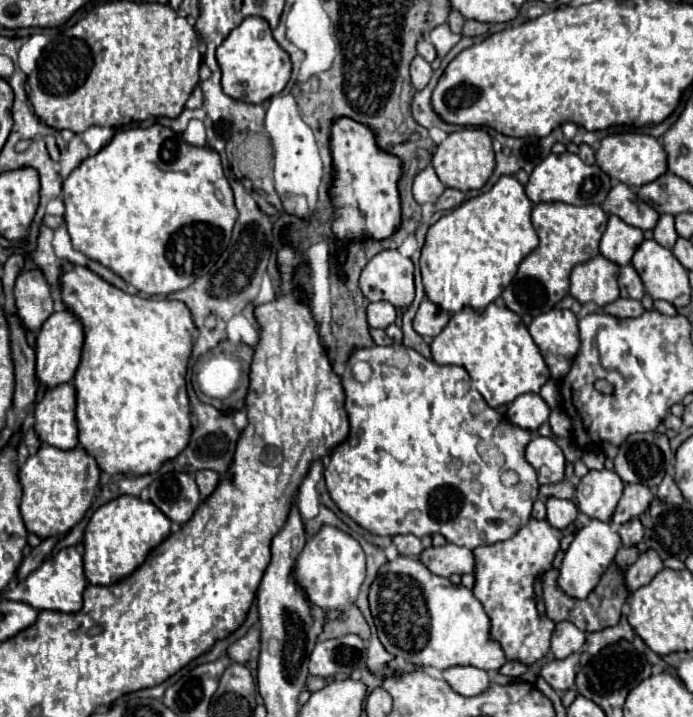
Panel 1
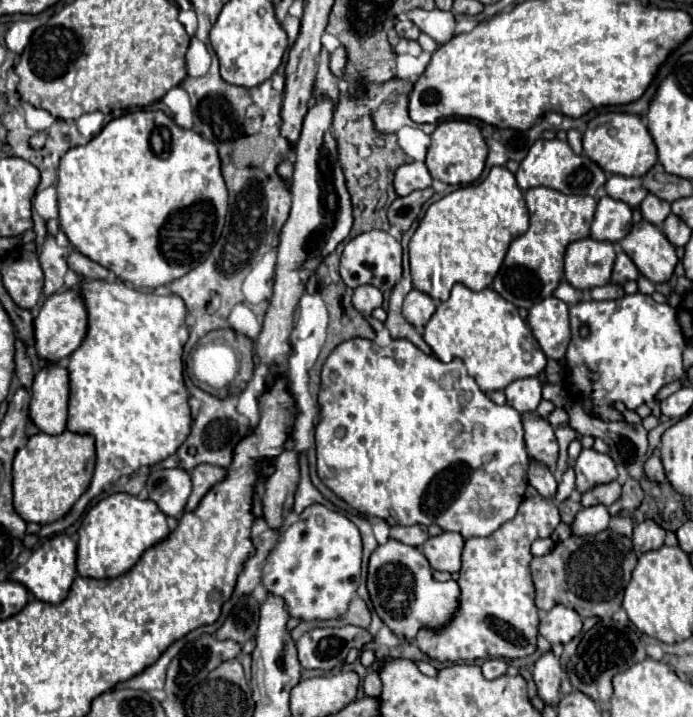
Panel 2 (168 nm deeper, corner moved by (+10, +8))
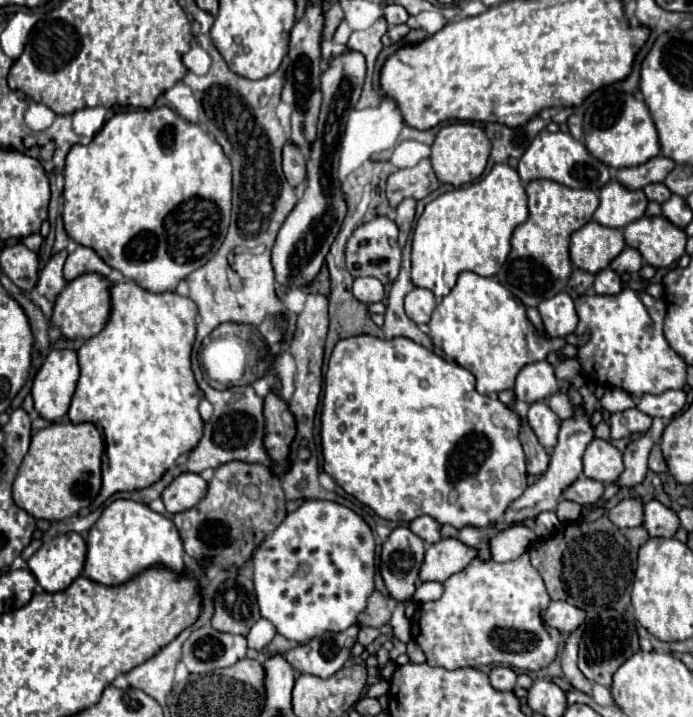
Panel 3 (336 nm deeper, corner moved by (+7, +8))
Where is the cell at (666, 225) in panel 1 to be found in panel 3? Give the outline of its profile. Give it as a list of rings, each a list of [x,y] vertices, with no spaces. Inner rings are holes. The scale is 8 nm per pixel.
[[[649,184],[649,186],[643,188],[643,192],[645,192],[645,196],[649,200],[653,200],[657,204],[663,204],[663,202],[667,202],[671,198],[671,192],[667,190],[665,184]]]

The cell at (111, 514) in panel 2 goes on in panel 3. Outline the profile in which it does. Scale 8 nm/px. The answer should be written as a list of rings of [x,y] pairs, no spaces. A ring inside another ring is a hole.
[[[115,500],[99,516],[87,534],[87,560],[83,576],[105,586],[119,586],[151,566],[185,570],[185,550],[175,524],[135,500]]]

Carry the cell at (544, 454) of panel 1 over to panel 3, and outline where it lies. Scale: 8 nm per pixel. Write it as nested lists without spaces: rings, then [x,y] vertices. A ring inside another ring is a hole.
[[[535,402],[529,406],[527,422],[533,428],[539,444],[547,450],[553,450],[557,444],[559,428],[561,428],[561,418],[545,402]]]

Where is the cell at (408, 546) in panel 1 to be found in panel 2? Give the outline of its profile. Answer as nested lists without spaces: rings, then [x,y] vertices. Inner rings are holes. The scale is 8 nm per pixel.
[[[396,524],[390,528],[390,538],[400,540],[408,546],[420,546],[420,544],[424,544],[424,540],[428,540],[428,528],[420,526],[420,524],[414,524],[414,526]]]

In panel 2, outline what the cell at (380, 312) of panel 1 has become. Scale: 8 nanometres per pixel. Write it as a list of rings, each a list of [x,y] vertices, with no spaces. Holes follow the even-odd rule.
[[[360,284],[352,290],[352,304],[358,310],[372,312],[374,308],[382,306],[382,292],[372,284]]]

